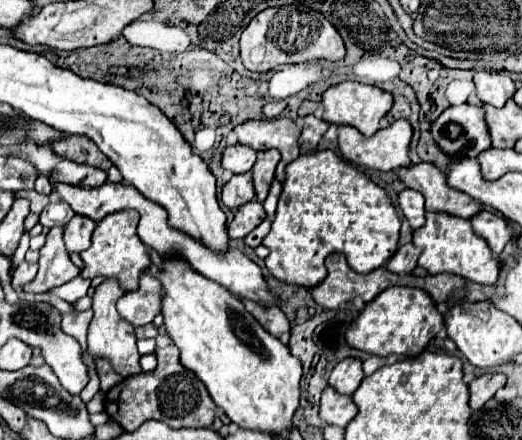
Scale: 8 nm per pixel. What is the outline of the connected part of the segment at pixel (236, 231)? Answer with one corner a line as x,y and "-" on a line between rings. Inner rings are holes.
250,201
250,203
242,205
240,209
236,209
234,221
228,225
228,237
230,239
246,237
252,229
256,229
264,221
264,217
266,217
266,213
262,209
262,203

